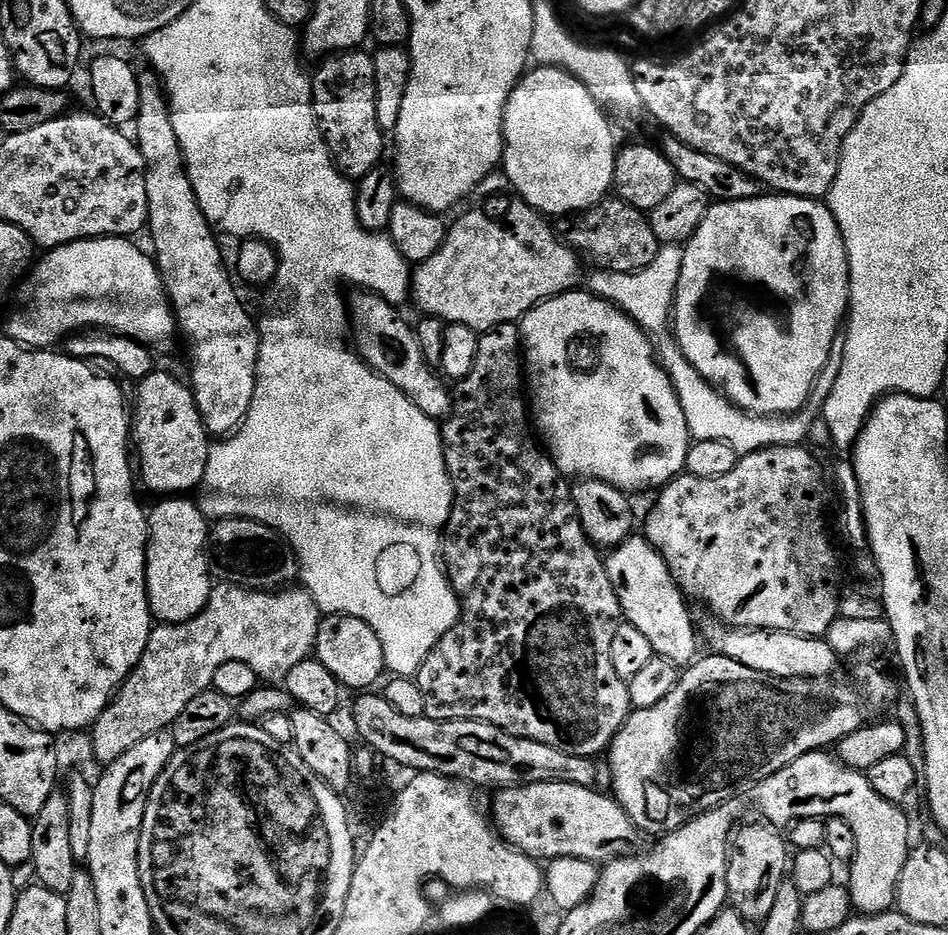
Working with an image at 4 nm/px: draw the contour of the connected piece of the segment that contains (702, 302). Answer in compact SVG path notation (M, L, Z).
M761 194L755 200L716 202L709 207L706 218L702 218L698 230L683 245L683 249L682 270L678 278L674 305L674 340L679 344L682 354L686 354L694 370L698 370L698 374L704 376L708 384L724 393L743 412L750 412L754 416L779 418L800 411L812 396L812 387L816 385L816 379L820 377L830 358L833 344L837 343L838 333L848 314L848 299L852 297L846 246L838 222L828 209L827 203L816 198L787 194Z

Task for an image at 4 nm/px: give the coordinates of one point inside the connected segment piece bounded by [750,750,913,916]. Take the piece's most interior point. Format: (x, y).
(818, 785)

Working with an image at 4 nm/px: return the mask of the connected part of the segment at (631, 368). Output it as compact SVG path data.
M573 290L564 292L560 296L553 296L551 300L546 300L543 304L531 308L525 314L524 319L519 321L518 327L522 341L522 360L526 365L526 380L530 385L530 416L543 447L564 477L576 476L575 478L586 480L601 480L610 486L619 488L622 492L635 494L635 492L642 491L643 488L659 489L685 471L684 463L690 447L690 437L688 435L688 419L682 410L682 402L678 398L672 379L664 369L663 363L658 359L658 352L654 344L652 348L653 337L640 325L635 324L621 308L617 308L608 300L603 300L601 296L592 295L587 290Z

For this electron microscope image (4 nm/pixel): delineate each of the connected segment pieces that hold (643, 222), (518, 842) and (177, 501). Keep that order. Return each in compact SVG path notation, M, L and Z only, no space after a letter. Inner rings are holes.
M605 198L593 208L575 217L576 225L562 228L562 236L585 261L593 260L597 269L606 272L641 272L658 258L662 247L654 234L652 221L643 212L619 198Z
M542 782L526 784L523 788L502 788L492 800L491 819L494 827L514 848L540 862L576 856L579 860L607 862L629 851L628 843L638 836L638 829L624 812L624 807L611 795L603 796L596 788L583 788L566 782Z
M164 498L148 516L148 557L146 586L153 617L165 624L192 620L208 604L214 587L210 571L208 538L210 520L192 498Z

